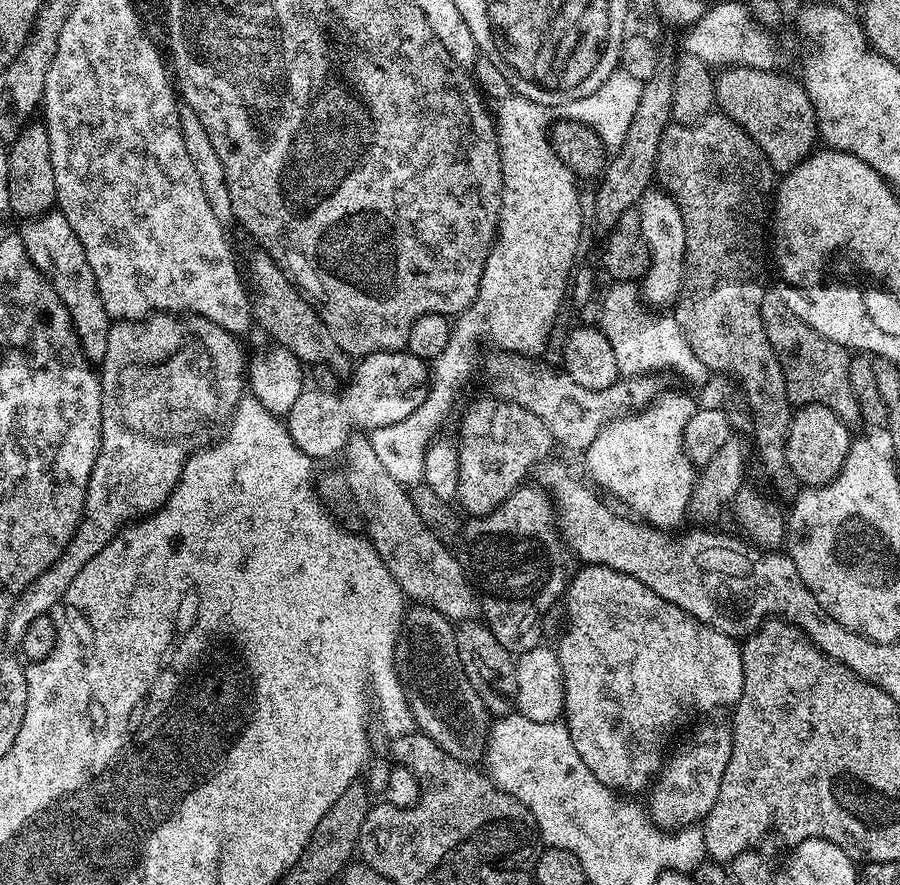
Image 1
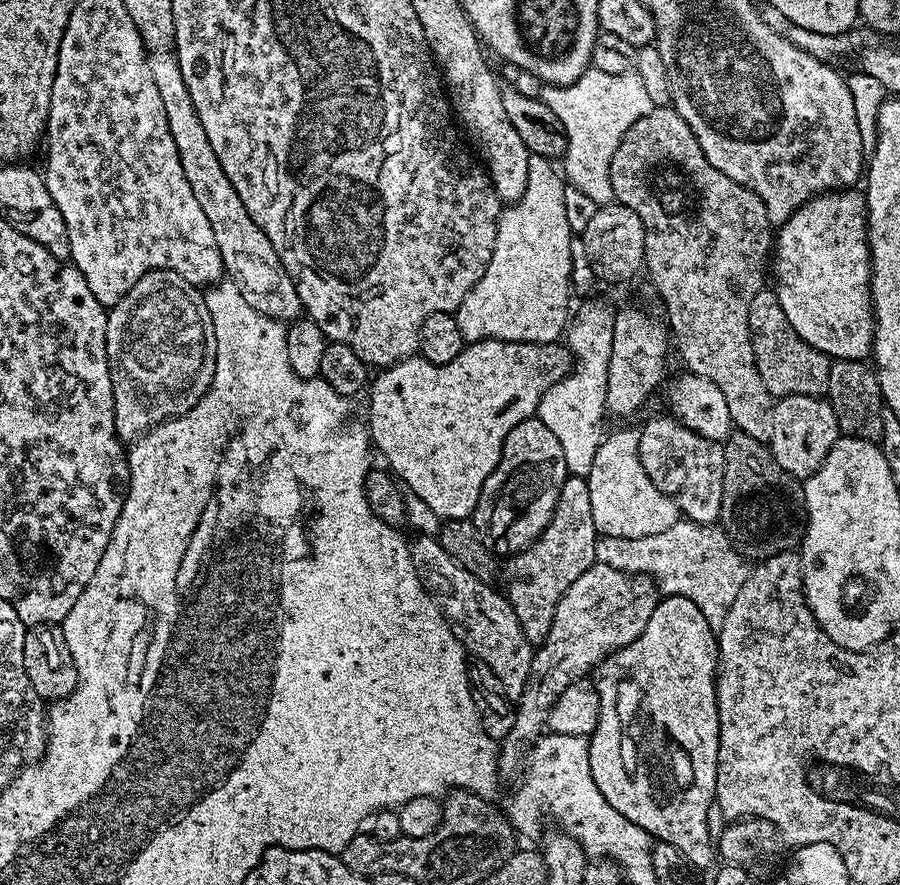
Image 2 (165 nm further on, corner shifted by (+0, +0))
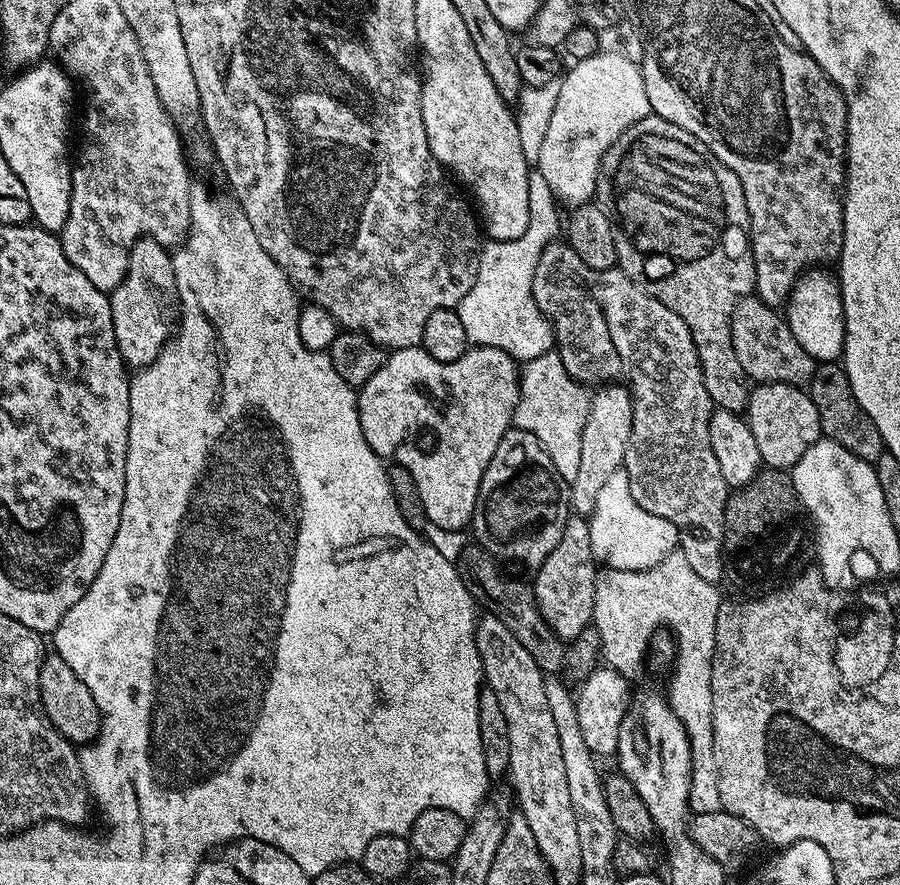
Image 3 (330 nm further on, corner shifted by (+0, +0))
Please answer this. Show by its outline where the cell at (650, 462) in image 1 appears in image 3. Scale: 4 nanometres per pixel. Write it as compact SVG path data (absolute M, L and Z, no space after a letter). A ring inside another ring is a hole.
M624 471L610 474L609 480L598 490L594 510L587 517L590 526L590 546L597 565L620 571L644 571L658 566L678 548L681 529L650 510L642 510L630 494L630 478Z

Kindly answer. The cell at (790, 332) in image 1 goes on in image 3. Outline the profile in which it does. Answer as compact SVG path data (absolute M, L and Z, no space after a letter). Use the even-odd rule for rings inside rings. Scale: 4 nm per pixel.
M753 294L744 296L738 306L734 306L734 314L730 322L730 338L734 342L734 354L738 354L738 363L748 376L749 381L756 384L794 384L804 386L811 381L818 364L794 338L787 319L780 316L773 305L762 302Z

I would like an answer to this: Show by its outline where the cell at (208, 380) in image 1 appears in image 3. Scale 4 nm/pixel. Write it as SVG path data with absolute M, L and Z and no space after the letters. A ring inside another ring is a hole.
M141 238L136 241L128 255L128 269L124 271L124 281L113 288L110 293L112 301L112 317L114 318L114 338L118 342L120 357L129 369L139 370L152 364L154 358L163 350L165 344L174 335L174 325L178 320L178 297L176 295L176 279L169 249L157 240Z

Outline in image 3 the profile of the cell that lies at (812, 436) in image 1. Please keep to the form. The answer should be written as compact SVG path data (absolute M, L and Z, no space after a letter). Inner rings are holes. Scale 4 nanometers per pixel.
M756 384L748 393L746 419L750 434L754 434L754 443L758 445L761 461L772 470L791 470L798 458L802 458L802 454L806 454L806 450L810 450L810 446L814 446L814 442L822 436L818 406L814 406L811 396L803 387L794 384Z

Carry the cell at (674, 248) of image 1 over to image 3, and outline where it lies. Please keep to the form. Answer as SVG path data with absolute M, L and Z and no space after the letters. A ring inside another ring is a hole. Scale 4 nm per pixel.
M608 382L597 392L591 393L590 414L586 414L586 426L582 429L582 459L578 465L578 478L570 486L570 508L575 515L589 517L594 510L594 502L598 498L598 490L602 490L610 478L610 474L621 471L626 446L630 442L630 430L632 429L632 394L623 383Z

